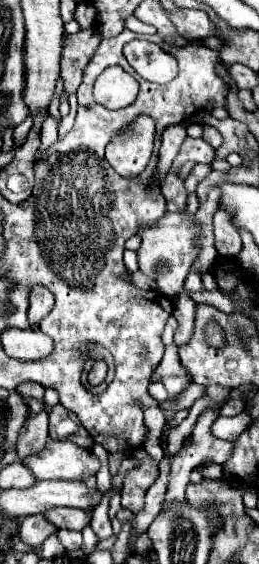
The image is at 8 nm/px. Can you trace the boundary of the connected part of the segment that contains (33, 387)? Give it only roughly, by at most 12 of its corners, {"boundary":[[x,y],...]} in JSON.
{"boundary":[[21,383],[19,393],[31,395],[43,403],[45,387],[37,383]]}

